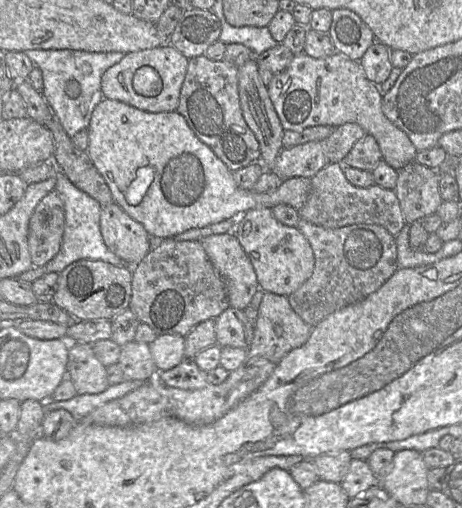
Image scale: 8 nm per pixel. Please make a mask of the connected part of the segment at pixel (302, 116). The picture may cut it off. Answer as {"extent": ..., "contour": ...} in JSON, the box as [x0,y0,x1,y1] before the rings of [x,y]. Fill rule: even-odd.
{"extent":[268,52,417,171],"contour":[[[304,52],[294,55],[288,67],[274,74],[268,94],[284,130],[303,131],[314,126],[339,127],[345,123],[360,125],[372,135],[380,148],[382,159],[399,171],[416,161],[417,149],[409,137],[383,113],[379,86],[368,80],[359,61],[334,52],[324,58],[313,58]]]}

